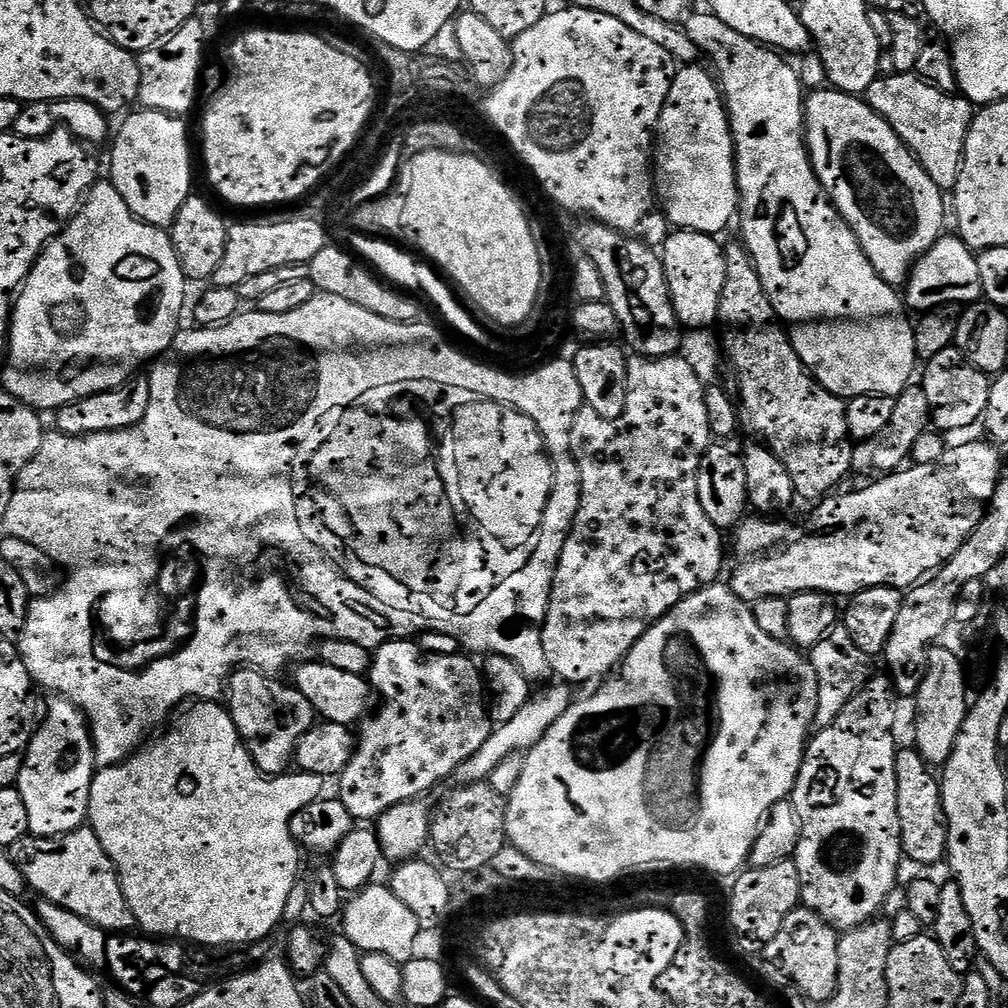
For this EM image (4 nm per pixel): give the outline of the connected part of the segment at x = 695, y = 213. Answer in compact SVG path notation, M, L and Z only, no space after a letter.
M700 66L681 67L670 86L670 94L660 115L660 126L656 130L654 141L654 180L658 185L658 200L669 225L690 232L720 234L720 231L738 216L732 125L728 123L726 101L713 73L696 67Z

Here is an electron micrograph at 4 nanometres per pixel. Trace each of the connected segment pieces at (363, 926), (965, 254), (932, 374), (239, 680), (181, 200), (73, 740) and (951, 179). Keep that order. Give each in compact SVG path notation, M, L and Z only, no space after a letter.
M378 883L364 887L347 901L342 912L342 932L361 953L386 954L386 958L394 958L403 965L417 955L416 939L422 936L419 920L405 902L395 896L391 887L384 885L383 888Z
M941 235L908 273L906 304L911 311L913 308L916 314L930 312L933 308L941 306L967 306L979 301L984 295L982 278L978 278L977 253L968 248L959 235L948 235Z
M953 346L942 350L942 354L934 354L932 360L927 361L924 372L924 381L922 387L926 398L930 402L930 406L934 409L930 420L941 433L960 432L963 428L968 428L971 424L979 425L981 423L984 411L986 410L986 402L990 398L990 376L989 373L978 370L972 364L965 360L960 349Z
M241 666L229 675L222 693L228 713L232 715L234 726L243 738L245 746L248 747L248 753L252 756L256 767L264 775L271 777L285 775L293 767L296 743L302 738L302 734L306 734L318 722L316 710L305 694L300 693L291 683L283 684L272 676L275 675L259 668Z
M139 111L121 126L116 141L115 136L111 141L110 182L139 220L167 229L194 192L192 144L188 141L188 128L181 117L168 116L165 112Z
M54 696L50 699L52 700L45 714L43 711L40 720L42 724L39 723L33 731L32 740L23 753L24 765L18 785L22 794L22 802L26 802L26 814L30 814L28 830L34 836L61 836L67 832L73 832L76 828L85 827L90 806L90 786L93 776L98 771L91 729L84 713L63 697Z
M915 74L881 75L868 88L868 105L898 134L898 138L916 155L917 162L930 174L930 182L948 194L955 189L968 131L972 125L974 105L963 94L943 92L941 88Z

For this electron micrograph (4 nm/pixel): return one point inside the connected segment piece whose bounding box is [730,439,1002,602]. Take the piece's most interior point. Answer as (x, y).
(903, 528)

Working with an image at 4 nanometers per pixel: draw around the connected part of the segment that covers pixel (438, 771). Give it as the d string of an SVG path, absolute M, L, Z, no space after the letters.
M412 638L388 640L385 644L381 645L380 648L371 653L370 683L373 688L375 688L377 697L379 697L382 703L375 709L371 719L364 725L369 724L366 725L361 732L358 732L356 752L352 756L352 761L346 766L346 770L341 772L338 777L338 783L340 783L338 799L346 806L346 810L352 815L353 821L379 821L380 816L386 814L386 810L390 810L399 804L405 804L408 800L415 800L423 797L423 792L428 792L431 788L438 787L443 780L449 779L451 781L453 777L455 777L458 768L470 758L474 758L474 754L478 754L478 750L482 750L486 738L490 738L494 725L489 705L486 703L486 685L481 669L478 667L478 664L475 664L472 660L467 660L467 658L472 659L464 654L436 656L433 652L425 652L424 649L420 647L419 643Z

